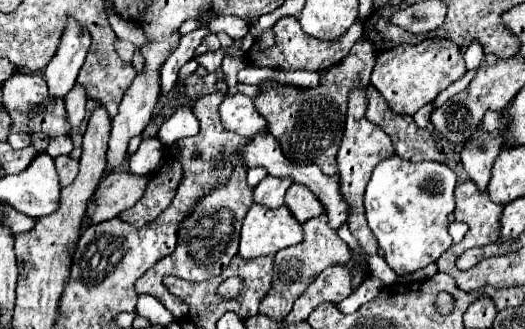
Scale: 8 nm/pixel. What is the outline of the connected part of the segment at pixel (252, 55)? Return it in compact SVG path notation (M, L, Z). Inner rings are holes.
M286 16L286 18L280 18L274 26L274 46L268 48L268 50L260 50L258 42L252 46L252 50L248 52L248 62L254 64L254 66L268 66L268 68L278 68L278 70L328 70L330 66L338 64L348 52L350 48L356 44L356 40L362 36L362 24L360 22L354 22L340 38L336 40L330 40L330 42L324 42L324 40L314 40L314 36L308 36L302 32L300 24L296 18L292 16Z

